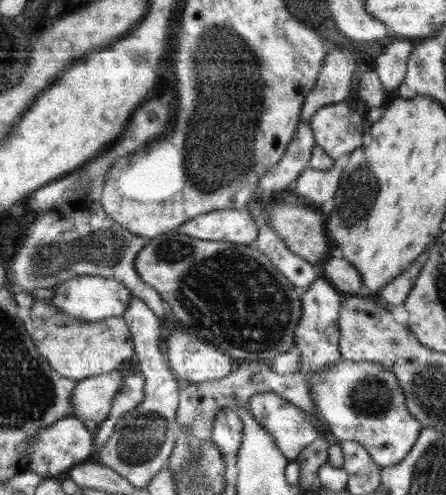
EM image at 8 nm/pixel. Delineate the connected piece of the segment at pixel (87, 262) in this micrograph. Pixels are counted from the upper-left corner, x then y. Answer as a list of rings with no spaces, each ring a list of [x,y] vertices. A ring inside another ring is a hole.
[[[94,186],[92,192],[85,192],[77,199],[69,200],[66,204],[60,204],[55,208],[48,209],[46,212],[35,213],[30,226],[23,232],[14,251],[14,256],[10,260],[10,270],[8,278],[12,284],[19,290],[38,290],[38,288],[52,288],[56,284],[70,280],[74,276],[94,275],[111,279],[116,279],[126,285],[133,296],[142,300],[161,322],[164,316],[164,302],[159,296],[159,292],[152,288],[142,277],[138,276],[138,271],[134,267],[134,260],[138,252],[146,246],[148,240],[144,237],[138,237],[124,228],[121,228],[116,222],[106,214],[101,206],[102,188]]]

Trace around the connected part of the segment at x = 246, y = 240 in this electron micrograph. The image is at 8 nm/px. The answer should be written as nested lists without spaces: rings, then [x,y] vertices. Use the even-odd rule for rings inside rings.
[[[247,209],[212,211],[187,220],[176,232],[200,240],[251,246],[258,239],[260,223]]]

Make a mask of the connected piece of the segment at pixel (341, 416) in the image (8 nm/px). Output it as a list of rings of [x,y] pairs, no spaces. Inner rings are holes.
[[[340,358],[322,371],[308,375],[310,398],[318,417],[328,422],[328,430],[339,442],[352,441],[368,451],[372,465],[387,467],[398,464],[412,450],[422,423],[410,415],[406,395],[398,377],[382,363],[351,361]]]

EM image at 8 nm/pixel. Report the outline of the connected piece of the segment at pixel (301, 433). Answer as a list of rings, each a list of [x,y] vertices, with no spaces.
[[[274,391],[258,392],[258,394],[250,397],[248,407],[250,407],[254,419],[262,424],[266,431],[270,431],[271,436],[274,436],[278,450],[282,451],[282,454],[289,461],[296,461],[302,450],[321,437],[318,428],[312,424],[304,411],[300,411],[296,405],[290,403],[288,399],[284,399],[278,393],[274,393]]]

